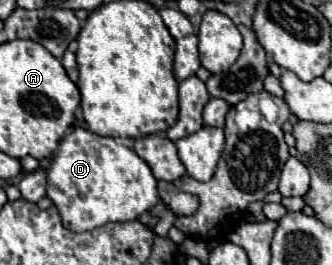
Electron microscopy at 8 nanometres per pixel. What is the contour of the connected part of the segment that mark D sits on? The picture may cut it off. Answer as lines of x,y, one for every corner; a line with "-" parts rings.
73,129
73,133
61,139
47,173
47,197
55,203
63,225
71,231
91,231
109,221
133,221
161,199
157,179
133,149
87,129

